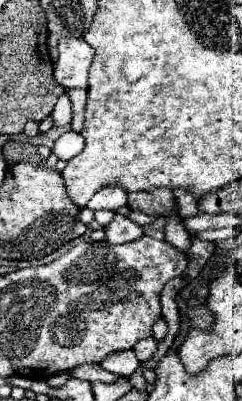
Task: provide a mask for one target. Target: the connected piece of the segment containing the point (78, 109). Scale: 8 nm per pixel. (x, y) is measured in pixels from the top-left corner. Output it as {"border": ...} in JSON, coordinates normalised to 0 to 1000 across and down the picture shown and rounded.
{"border":[[[277,219],[269,234],[293,244],[293,269],[302,269],[302,299],[293,299],[293,324],[326,329],[343,314],[343,264],[360,249],[360,229],[326,229],[302,219]]]}

